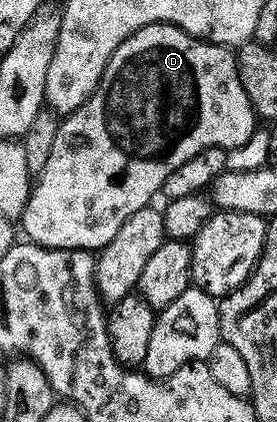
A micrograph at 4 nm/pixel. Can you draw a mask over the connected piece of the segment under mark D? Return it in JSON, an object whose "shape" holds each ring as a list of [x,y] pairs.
{"shape":[[[148,24],[135,34],[131,34],[121,43],[111,54],[107,66],[101,75],[101,83],[96,90],[89,95],[87,102],[79,106],[76,110],[68,113],[60,121],[58,132],[55,134],[55,142],[51,145],[51,154],[47,162],[43,165],[42,172],[32,181],[29,189],[27,204],[21,214],[19,228],[26,232],[28,239],[34,244],[44,248],[76,248],[78,250],[100,250],[115,238],[119,226],[135,214],[135,210],[143,210],[150,207],[152,198],[156,192],[160,193],[165,186],[167,174],[179,170],[183,162],[195,158],[208,148],[238,148],[251,138],[251,134],[258,131],[259,117],[255,109],[251,106],[251,98],[247,98],[247,90],[243,88],[243,82],[239,78],[237,69],[237,54],[232,47],[223,44],[211,44],[208,40],[199,40],[192,36],[190,32],[185,32],[182,28],[176,28],[174,24]]]}

